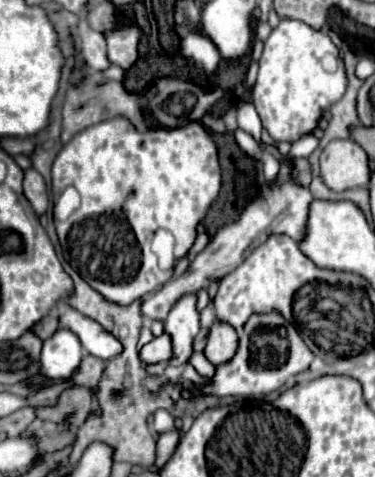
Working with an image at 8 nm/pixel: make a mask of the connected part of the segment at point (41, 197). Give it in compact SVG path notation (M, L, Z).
M34 169L24 171L24 195L38 215L42 215L46 211L46 207L48 207L46 185L44 185L44 179L40 177L40 173Z

